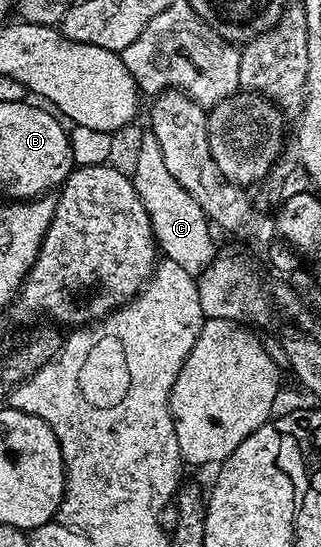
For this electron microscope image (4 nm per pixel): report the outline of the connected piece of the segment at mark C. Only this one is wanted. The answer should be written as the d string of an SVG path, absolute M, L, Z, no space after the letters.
M148 126L142 130L135 172L132 171L131 174L133 187L147 209L153 237L162 255L168 261L178 264L179 268L183 268L189 275L197 277L217 257L215 242L211 236L211 224L199 202L168 171L163 159L163 150L159 147L159 140L156 139L153 130Z

